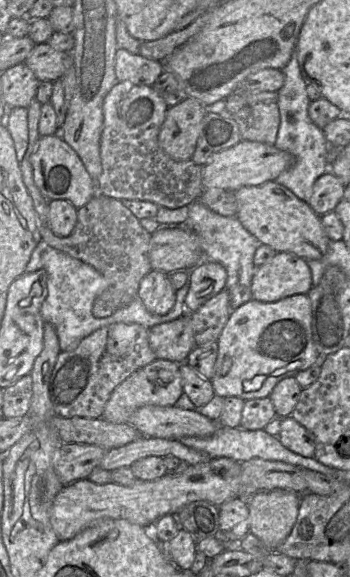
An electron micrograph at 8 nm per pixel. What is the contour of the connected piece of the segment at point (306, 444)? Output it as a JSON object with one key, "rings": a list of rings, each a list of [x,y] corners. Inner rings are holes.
{"rings":[[[292,416],[281,419],[278,439],[287,449],[304,457],[312,458],[315,454],[313,434],[299,424]]]}

